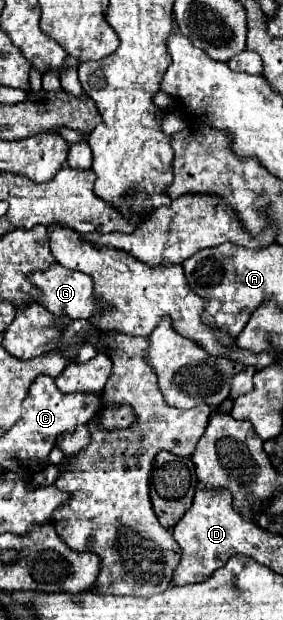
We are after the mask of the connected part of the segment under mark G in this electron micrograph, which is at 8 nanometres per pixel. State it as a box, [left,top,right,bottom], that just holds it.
[30,264,98,320]

